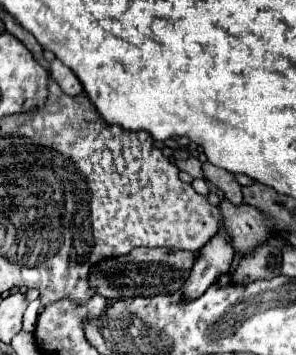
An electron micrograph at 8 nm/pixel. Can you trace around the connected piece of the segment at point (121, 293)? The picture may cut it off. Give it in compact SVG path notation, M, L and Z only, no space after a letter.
M134 248L130 254L104 258L90 266L88 286L104 296L114 300L124 300L132 296L156 296L156 294L170 294L176 292L182 282L188 278L194 266L192 252L172 250L172 248Z

